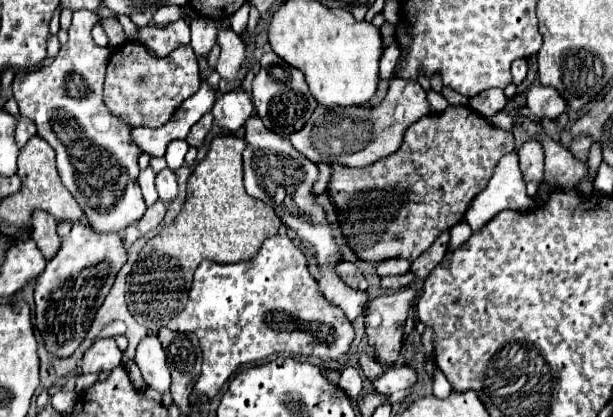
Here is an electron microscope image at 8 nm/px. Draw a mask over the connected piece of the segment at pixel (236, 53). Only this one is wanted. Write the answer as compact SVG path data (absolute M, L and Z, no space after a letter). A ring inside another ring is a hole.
M221 20L215 22L215 28L217 28L217 44L221 46L221 62L217 62L215 70L221 74L223 80L239 88L241 86L239 70L241 70L241 64L245 60L245 50L247 50L245 42Z

